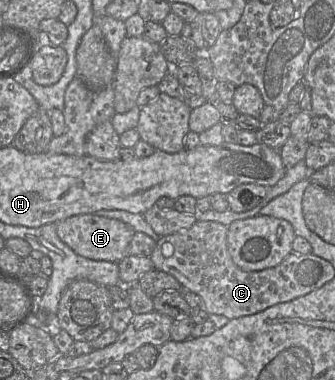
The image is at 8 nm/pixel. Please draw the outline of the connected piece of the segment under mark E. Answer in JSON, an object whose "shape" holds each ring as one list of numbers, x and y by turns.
{"shape":[[82,214,54,222,57,235,76,254,92,260,119,263,129,256,129,245,135,234,133,228,116,219,98,216,96,214]]}

